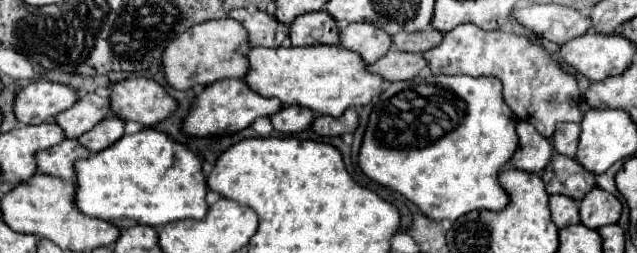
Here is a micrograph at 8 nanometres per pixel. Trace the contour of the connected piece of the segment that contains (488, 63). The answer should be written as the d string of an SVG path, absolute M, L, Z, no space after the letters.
M473 23L459 25L457 29L445 33L443 43L425 51L423 57L429 63L429 69L433 75L495 75L503 83L503 97L505 103L511 107L511 111L521 119L531 123L543 137L551 139L555 133L557 123L561 121L573 121L581 123L583 113L579 107L581 101L581 91L579 91L579 81L573 73L565 71L563 65L549 55L549 51L535 41L527 39L525 35L515 35L515 33L505 33L505 31L485 31Z

